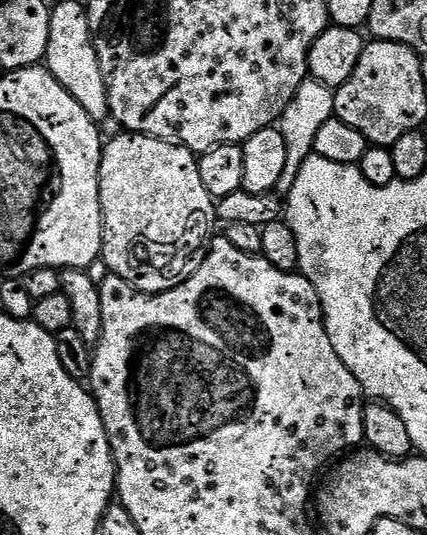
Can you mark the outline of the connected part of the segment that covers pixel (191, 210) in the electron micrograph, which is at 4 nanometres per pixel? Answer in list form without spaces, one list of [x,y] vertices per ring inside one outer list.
[[[118,132],[102,147],[98,183],[102,205],[101,258],[107,262],[110,273],[120,276],[120,280],[141,294],[162,294],[187,282],[196,272],[200,251],[211,237],[210,221],[213,223],[216,218],[216,202],[200,180],[196,155],[176,142]]]

